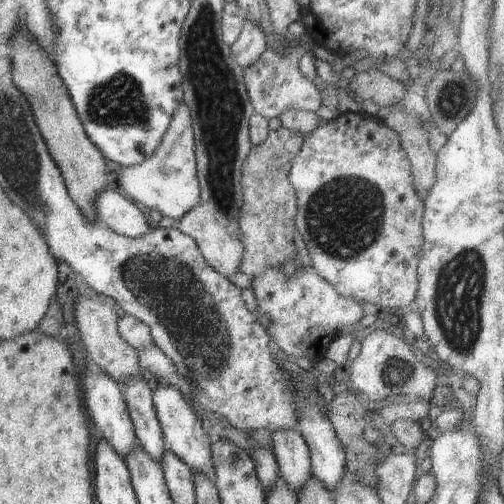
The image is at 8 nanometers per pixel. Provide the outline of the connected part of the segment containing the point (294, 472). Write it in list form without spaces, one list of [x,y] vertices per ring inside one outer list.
[[[278,429],[271,432],[271,451],[275,454],[281,477],[297,494],[302,486],[304,486],[304,483],[307,483],[308,478],[313,474],[310,451],[308,450],[306,441],[296,429]]]

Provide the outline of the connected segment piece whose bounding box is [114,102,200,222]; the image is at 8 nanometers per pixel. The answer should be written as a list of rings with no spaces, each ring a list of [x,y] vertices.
[[[184,102],[178,107],[172,117],[168,130],[164,133],[160,144],[152,156],[145,158],[140,164],[129,167],[120,167],[114,186],[118,188],[126,198],[130,198],[134,204],[138,204],[144,211],[158,210],[163,217],[170,217],[176,222],[189,210],[192,210],[200,202],[200,187],[197,179],[197,164],[195,151],[195,136],[193,135],[192,121],[188,105]]]

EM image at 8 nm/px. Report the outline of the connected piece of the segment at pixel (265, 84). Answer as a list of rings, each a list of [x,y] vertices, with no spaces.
[[[293,43],[289,44],[287,52],[282,55],[267,48],[252,66],[243,70],[243,81],[254,112],[270,120],[274,117],[280,117],[281,112],[286,109],[301,109],[316,113],[323,105],[322,94],[317,86],[318,81],[307,80],[299,69],[300,53],[301,50]]]

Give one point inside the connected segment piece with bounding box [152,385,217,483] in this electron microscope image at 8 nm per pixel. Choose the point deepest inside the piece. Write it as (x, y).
(181, 426)

